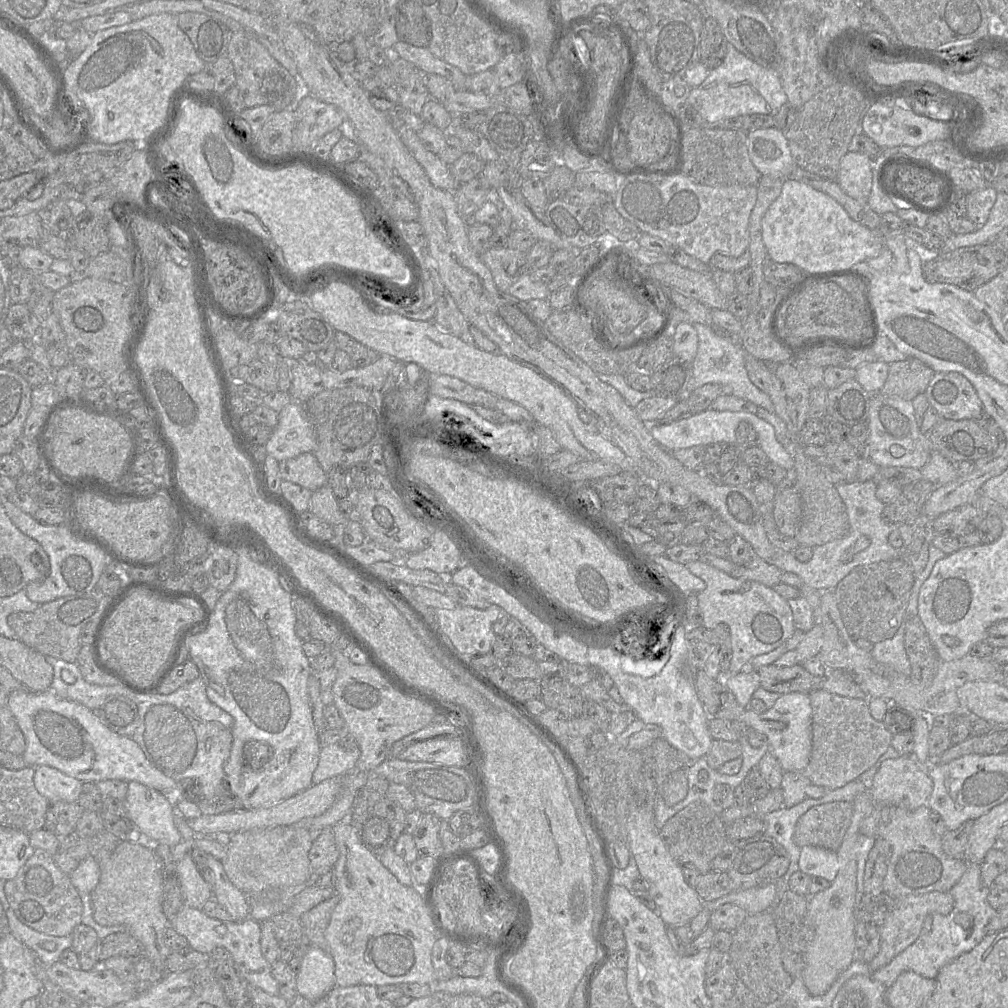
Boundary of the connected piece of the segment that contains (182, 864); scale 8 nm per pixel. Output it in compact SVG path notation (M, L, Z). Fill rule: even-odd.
M186 852L178 863L177 873L185 904L202 909L202 906L213 897L213 890L198 872L191 852Z

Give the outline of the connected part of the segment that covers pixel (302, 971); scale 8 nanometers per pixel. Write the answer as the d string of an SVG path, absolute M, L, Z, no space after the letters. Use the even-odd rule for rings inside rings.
M310 945L297 972L298 994L316 1002L335 985L335 964L332 956L321 948Z

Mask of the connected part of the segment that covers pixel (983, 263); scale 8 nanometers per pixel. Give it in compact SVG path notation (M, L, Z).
M995 241L975 246L961 247L956 250L942 250L940 254L922 268L924 279L928 283L943 283L974 292L989 282L1007 267L1007 257L1003 248Z

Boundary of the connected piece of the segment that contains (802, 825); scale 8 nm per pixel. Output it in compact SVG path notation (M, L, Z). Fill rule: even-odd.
M836 801L811 807L798 820L793 840L797 846L816 846L836 852L851 824L853 805Z

